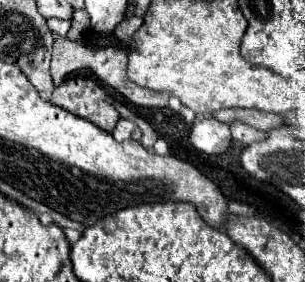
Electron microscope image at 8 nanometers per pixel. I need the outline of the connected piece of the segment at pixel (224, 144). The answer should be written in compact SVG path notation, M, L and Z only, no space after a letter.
M213 117L195 121L195 125L191 129L191 143L209 155L225 153L231 145L229 125L217 121Z

